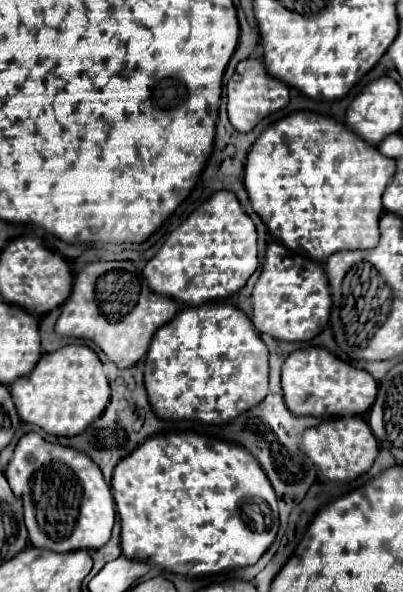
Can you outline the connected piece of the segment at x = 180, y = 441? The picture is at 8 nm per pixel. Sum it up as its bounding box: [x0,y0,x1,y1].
[112,431,278,576]

